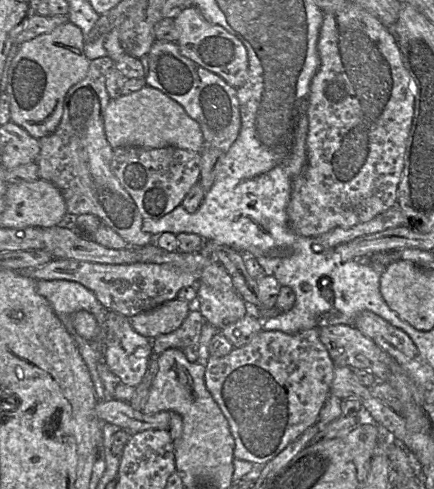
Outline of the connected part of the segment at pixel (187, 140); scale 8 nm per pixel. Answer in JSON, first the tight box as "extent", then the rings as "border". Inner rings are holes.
{"extent":[104,86,205,153],"border":[[[150,86],[111,99],[104,113],[104,132],[112,149],[126,146],[145,149],[173,146],[200,153],[205,141],[200,125],[186,113],[183,107]]]}

